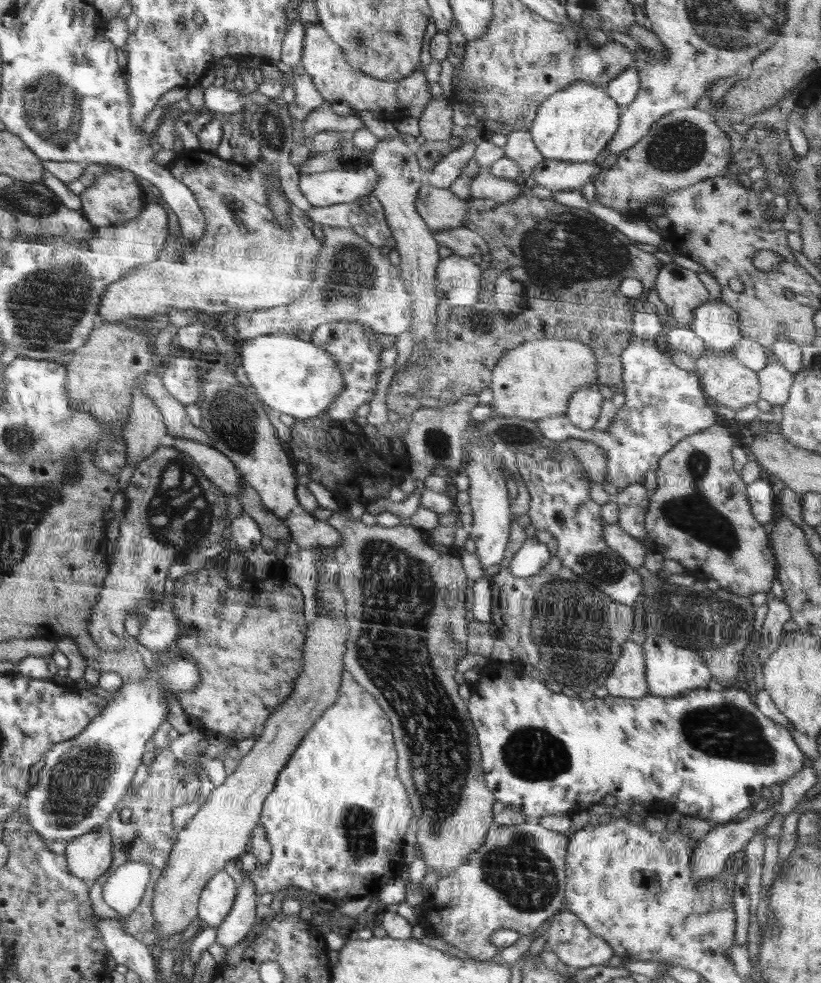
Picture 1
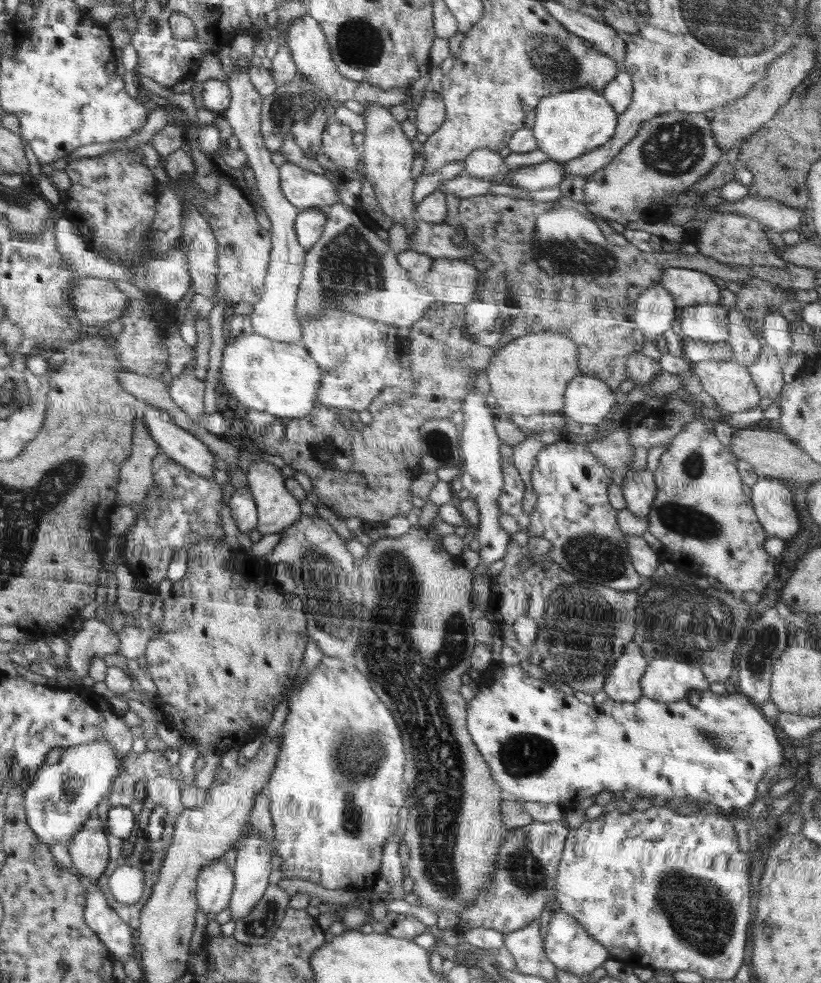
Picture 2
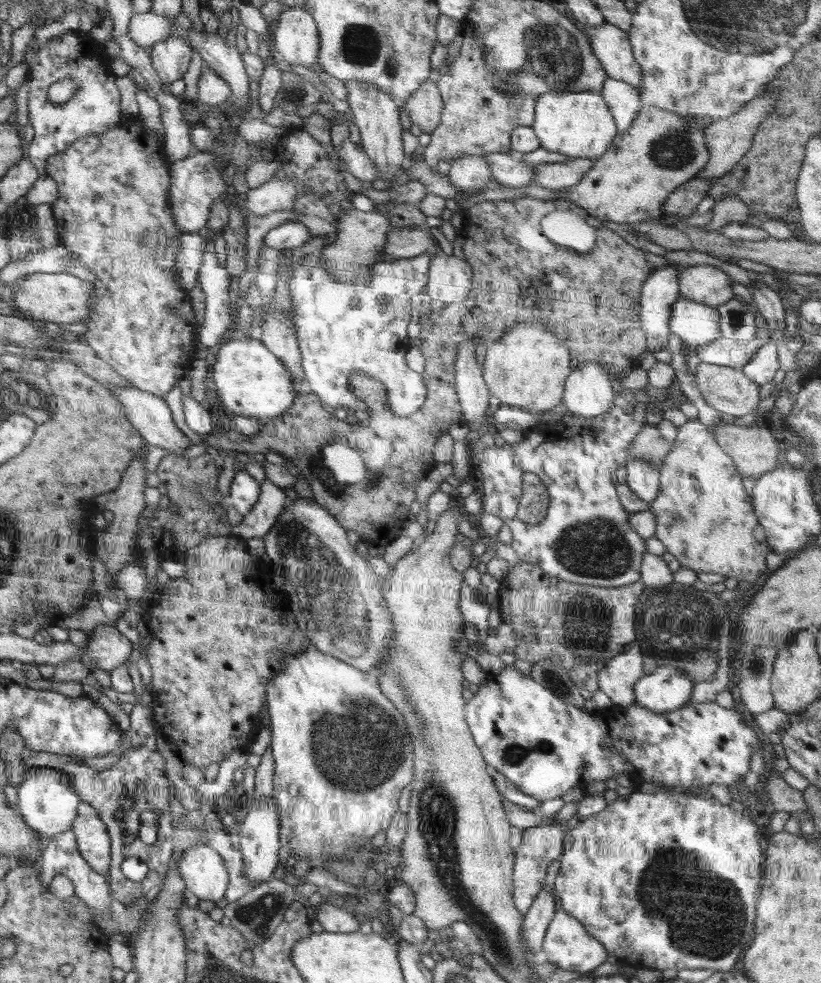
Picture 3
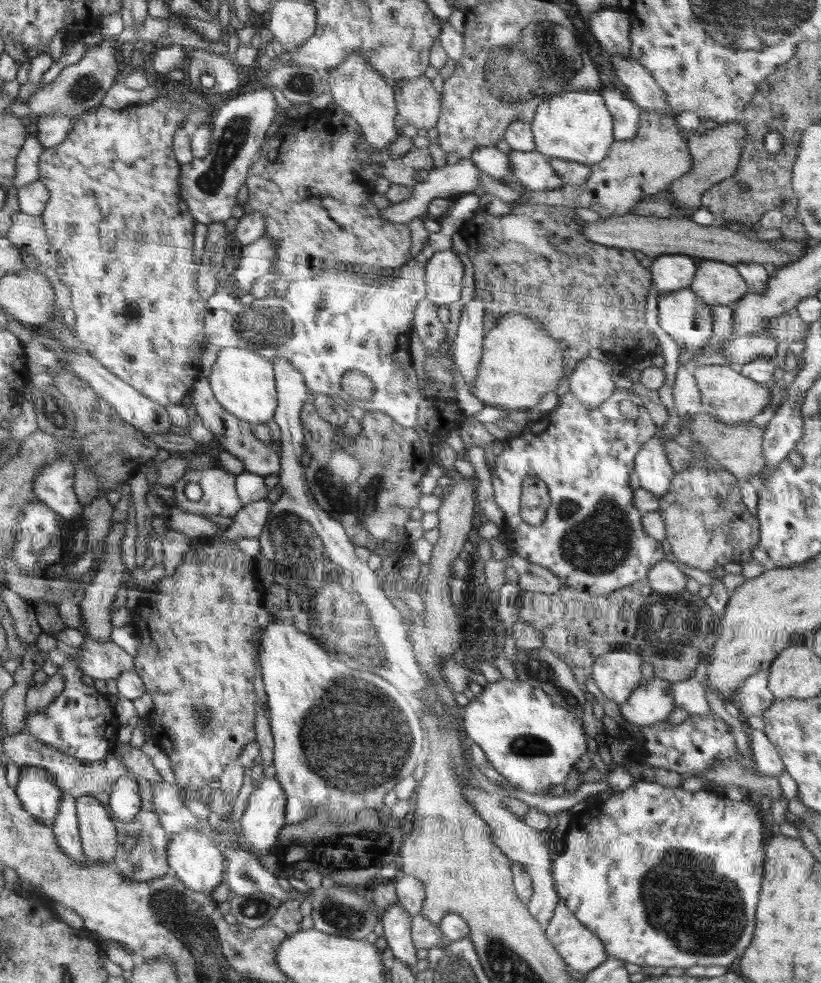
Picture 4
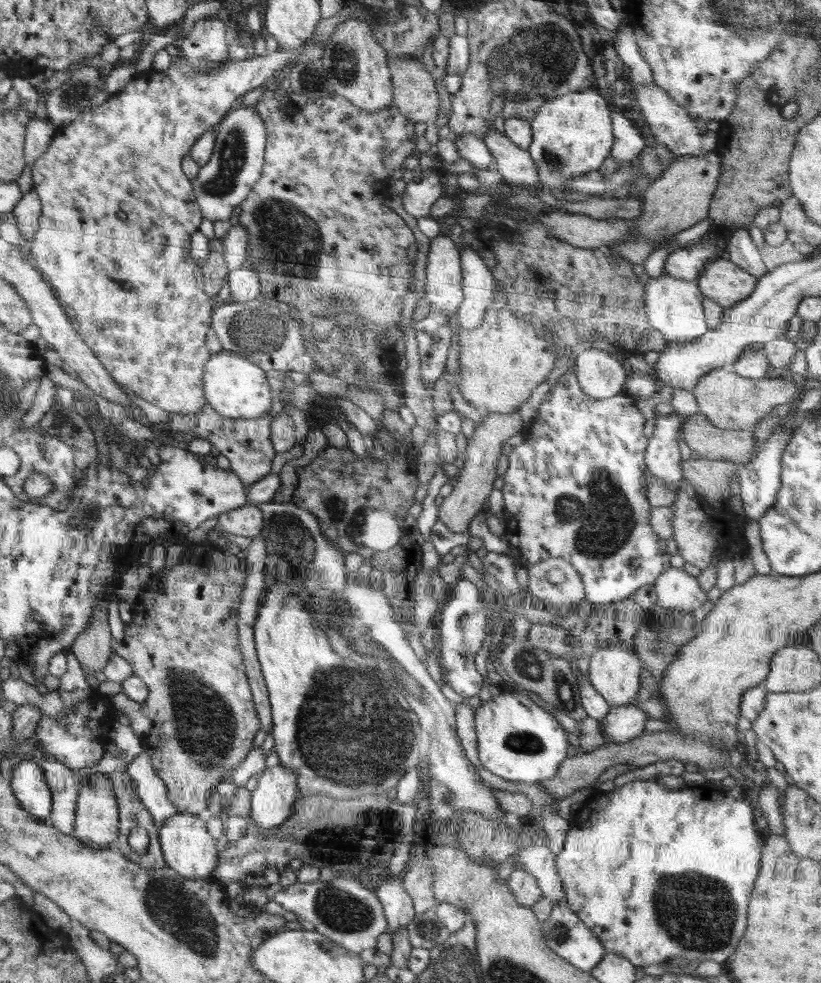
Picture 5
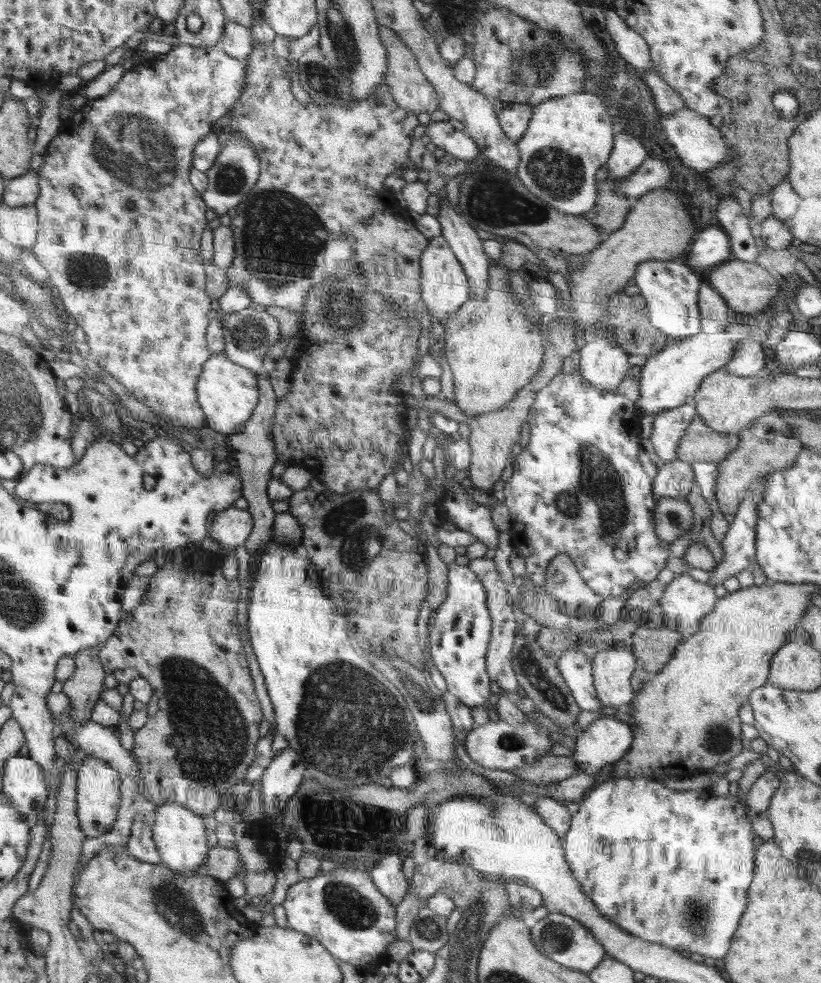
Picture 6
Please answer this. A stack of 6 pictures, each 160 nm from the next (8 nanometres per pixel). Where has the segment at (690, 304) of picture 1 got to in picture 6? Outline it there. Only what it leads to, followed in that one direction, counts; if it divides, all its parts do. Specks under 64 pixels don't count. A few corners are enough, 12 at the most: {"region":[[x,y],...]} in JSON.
{"region":[[726,260],[706,275],[734,314],[764,311],[780,279],[763,261]]}

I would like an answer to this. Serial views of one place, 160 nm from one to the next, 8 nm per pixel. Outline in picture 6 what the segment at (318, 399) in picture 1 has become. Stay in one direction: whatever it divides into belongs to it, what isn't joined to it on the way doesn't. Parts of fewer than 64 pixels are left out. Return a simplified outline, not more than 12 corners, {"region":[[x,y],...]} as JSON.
{"region":[[223,352],[198,384],[206,426],[236,434],[260,402],[260,380]]}

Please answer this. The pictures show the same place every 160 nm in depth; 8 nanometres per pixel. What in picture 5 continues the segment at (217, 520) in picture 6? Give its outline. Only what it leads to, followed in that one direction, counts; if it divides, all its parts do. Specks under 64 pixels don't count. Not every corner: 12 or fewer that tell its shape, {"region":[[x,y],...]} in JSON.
{"region":[[252,503],[219,514],[221,530],[256,537],[264,507]]}

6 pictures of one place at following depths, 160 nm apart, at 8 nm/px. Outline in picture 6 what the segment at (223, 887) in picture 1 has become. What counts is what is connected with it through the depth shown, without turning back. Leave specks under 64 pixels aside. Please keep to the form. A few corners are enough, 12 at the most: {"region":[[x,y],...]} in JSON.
{"region":[[176,802],[156,807],[152,838],[166,867],[209,858],[203,816]]}

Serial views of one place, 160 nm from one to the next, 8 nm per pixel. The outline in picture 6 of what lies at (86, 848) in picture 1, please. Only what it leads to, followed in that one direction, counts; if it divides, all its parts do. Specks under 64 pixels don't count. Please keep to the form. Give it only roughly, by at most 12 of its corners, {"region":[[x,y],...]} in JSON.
{"region":[[78,766],[76,806],[85,836],[110,832],[120,804],[113,767]]}

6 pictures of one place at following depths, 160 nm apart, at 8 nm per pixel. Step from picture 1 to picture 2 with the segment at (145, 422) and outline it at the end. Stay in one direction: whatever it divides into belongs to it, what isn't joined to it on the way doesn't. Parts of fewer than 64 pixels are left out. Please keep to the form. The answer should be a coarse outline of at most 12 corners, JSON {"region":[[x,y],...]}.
{"region":[[139,415],[116,505],[141,505],[160,445]]}

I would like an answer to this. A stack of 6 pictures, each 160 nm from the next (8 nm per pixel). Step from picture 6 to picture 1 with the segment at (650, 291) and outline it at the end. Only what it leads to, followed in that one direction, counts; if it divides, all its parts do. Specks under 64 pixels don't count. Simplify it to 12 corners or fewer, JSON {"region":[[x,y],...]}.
{"region":[[721,300],[694,310],[691,329],[725,354],[743,337],[738,314]]}

